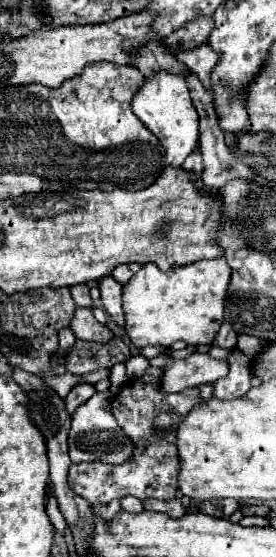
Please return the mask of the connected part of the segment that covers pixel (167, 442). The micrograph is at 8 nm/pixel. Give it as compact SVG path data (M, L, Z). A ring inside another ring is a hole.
M148 366L144 376L140 376L138 380L130 380L124 384L124 388L114 396L112 400L112 414L118 422L120 428L130 428L130 440L134 442L134 456L130 456L124 464L106 464L106 462L80 462L80 464L72 464L70 466L70 472L68 472L68 484L70 488L86 498L88 502L110 502L110 500L118 500L118 498L124 498L128 494L140 498L140 500L146 500L146 498L158 498L158 500L172 500L176 496L176 478L178 478L178 454L176 454L176 448L174 448L174 430L172 428L170 432L156 432L154 428L154 418L162 412L172 412L176 414L178 418L186 416L192 406L200 400L200 392L198 388L190 388L186 392L178 392L178 394L162 394L156 386L154 386L154 380L158 380L162 376L162 368L154 368L154 366Z

